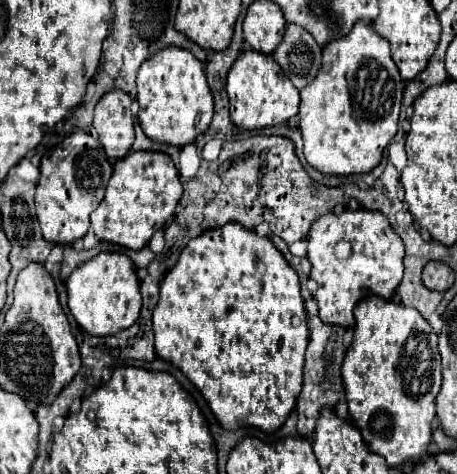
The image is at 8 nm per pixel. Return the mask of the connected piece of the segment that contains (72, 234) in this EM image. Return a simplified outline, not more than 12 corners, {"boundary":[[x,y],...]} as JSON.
{"boundary":[[73,129],[41,159],[35,205],[47,241],[87,233],[113,165]]}

